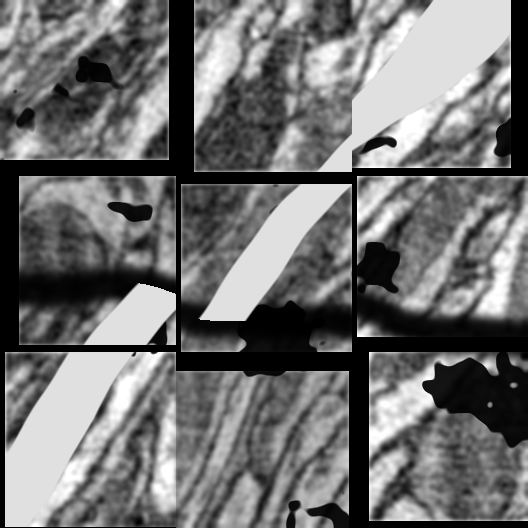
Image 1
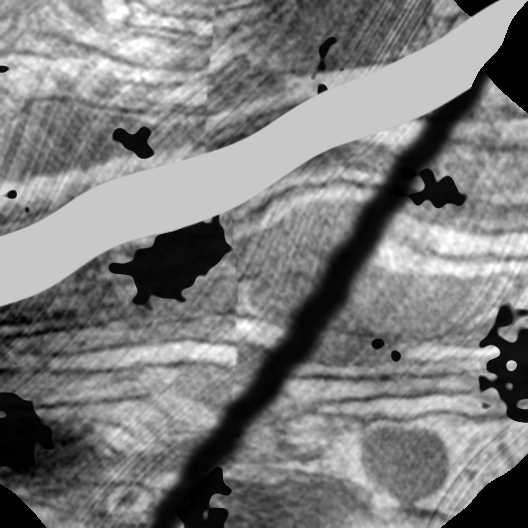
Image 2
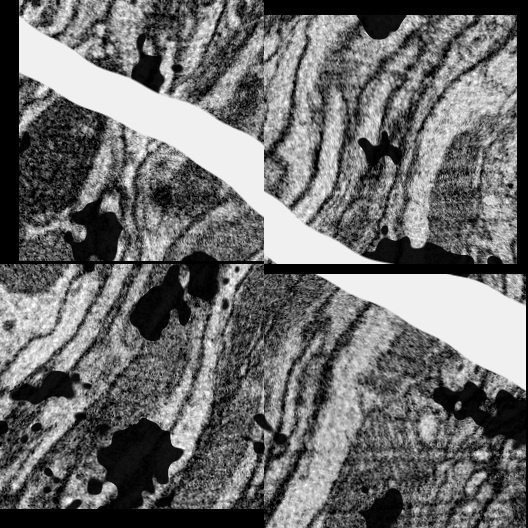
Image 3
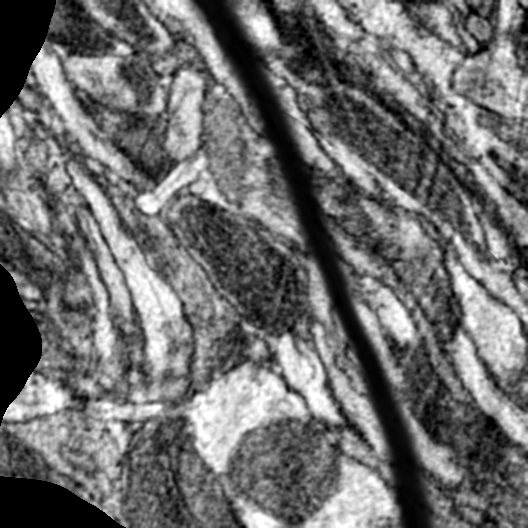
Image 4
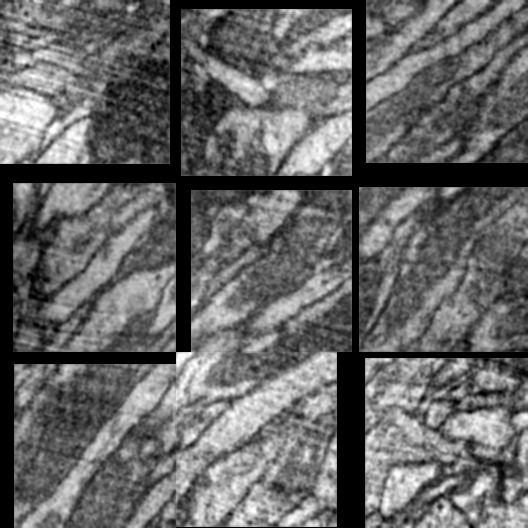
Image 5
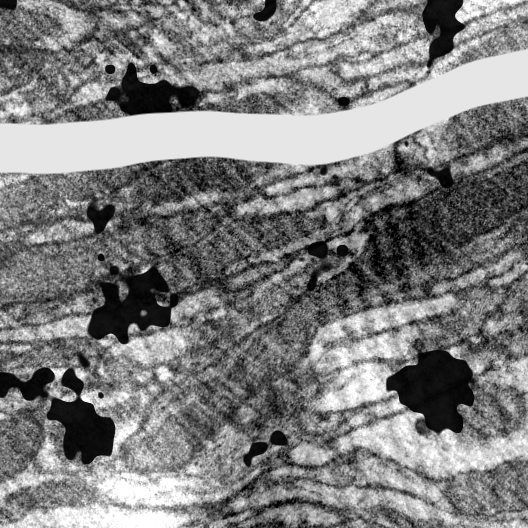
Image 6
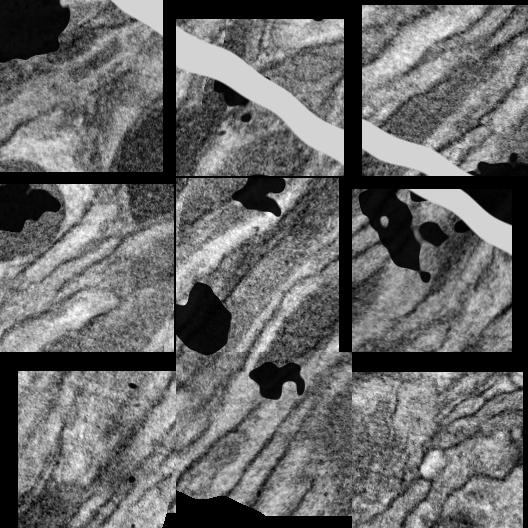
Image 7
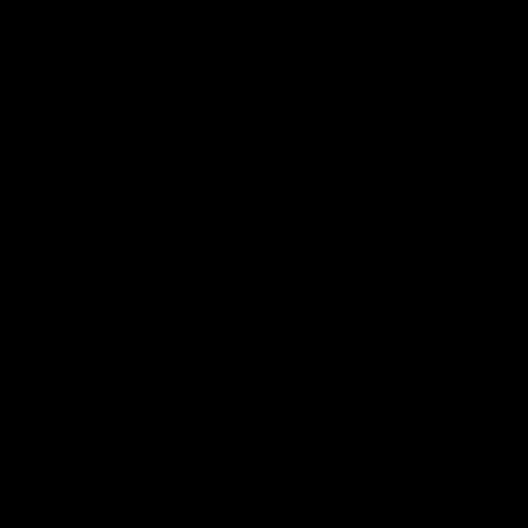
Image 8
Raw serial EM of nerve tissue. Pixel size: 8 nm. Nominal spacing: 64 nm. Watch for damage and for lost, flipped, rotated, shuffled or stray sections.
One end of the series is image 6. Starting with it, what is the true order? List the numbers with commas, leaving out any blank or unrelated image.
6, 5, 4, 7, 1, 2, 3

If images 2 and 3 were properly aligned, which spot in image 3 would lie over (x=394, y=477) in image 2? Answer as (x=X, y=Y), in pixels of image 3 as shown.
(x=47, y=247)

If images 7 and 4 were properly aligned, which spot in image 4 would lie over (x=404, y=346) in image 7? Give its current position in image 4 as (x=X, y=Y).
(x=411, y=79)

